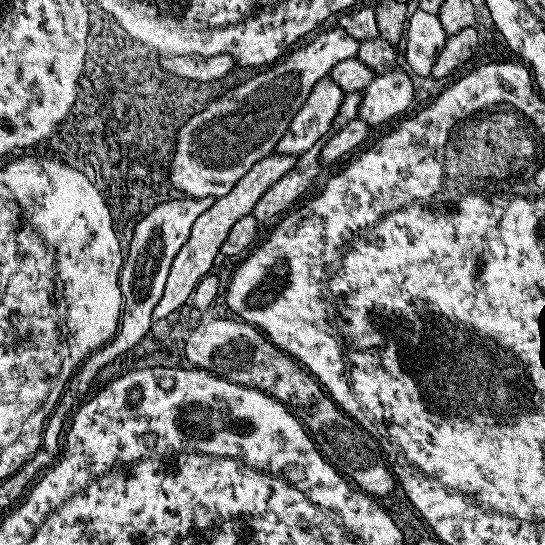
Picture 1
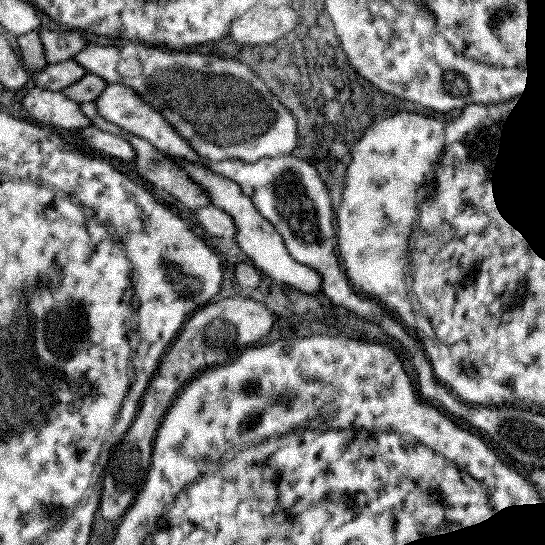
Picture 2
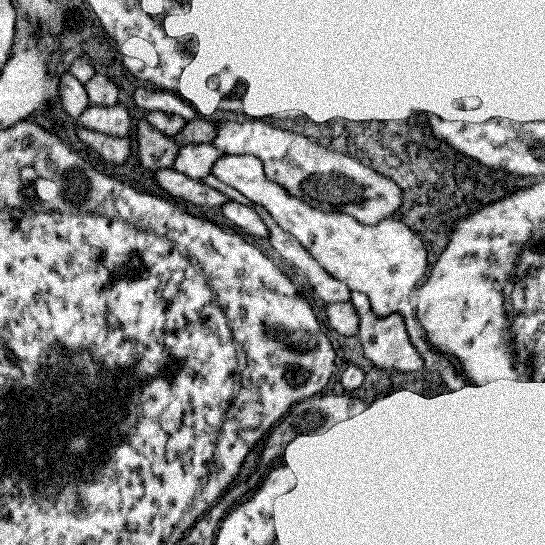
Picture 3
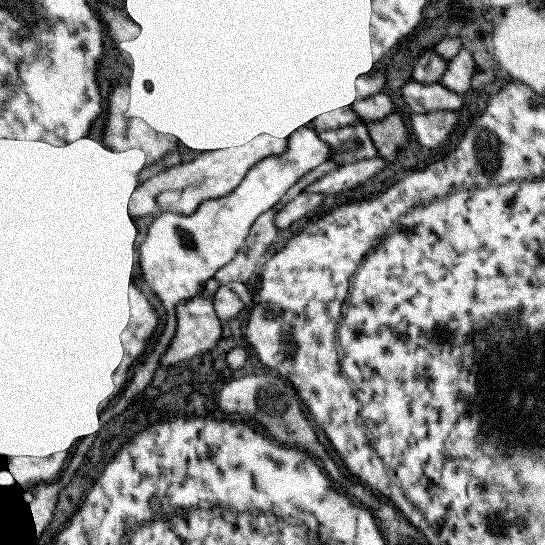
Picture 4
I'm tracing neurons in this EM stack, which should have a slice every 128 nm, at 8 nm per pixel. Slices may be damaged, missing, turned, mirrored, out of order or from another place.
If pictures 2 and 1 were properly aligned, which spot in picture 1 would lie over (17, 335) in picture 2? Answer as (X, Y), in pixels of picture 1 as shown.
(441, 327)

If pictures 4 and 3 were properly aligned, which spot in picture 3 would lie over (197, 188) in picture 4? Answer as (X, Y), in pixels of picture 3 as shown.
(337, 190)

